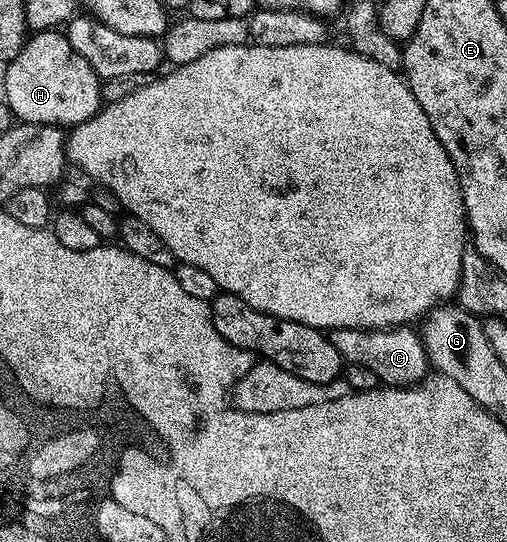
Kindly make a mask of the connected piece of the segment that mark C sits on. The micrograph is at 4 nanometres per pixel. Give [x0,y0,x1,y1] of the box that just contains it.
[330,327,430,387]

